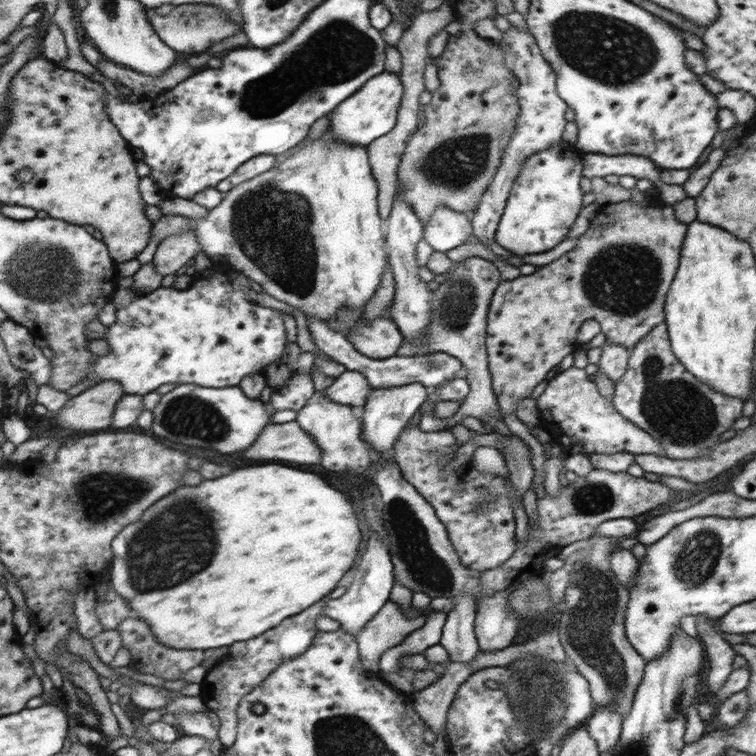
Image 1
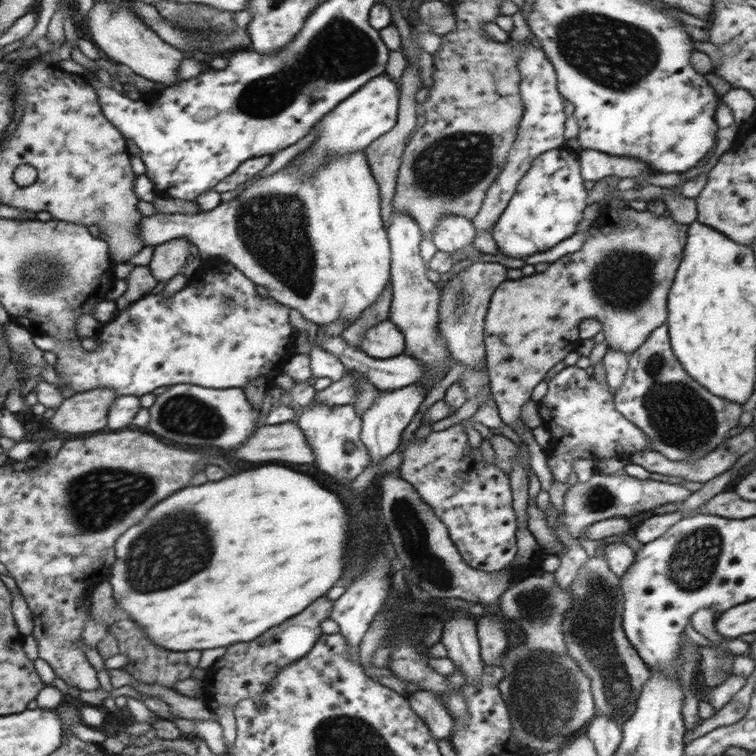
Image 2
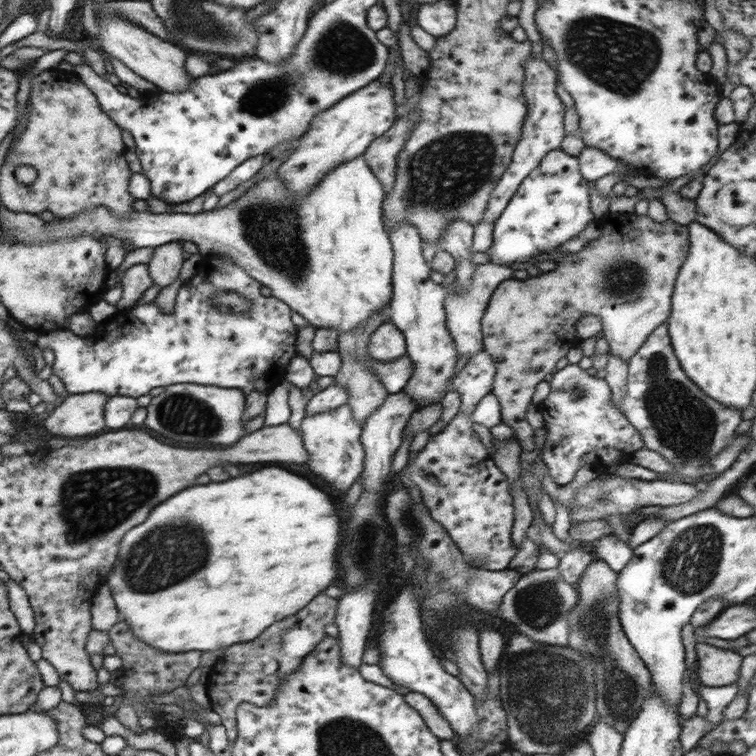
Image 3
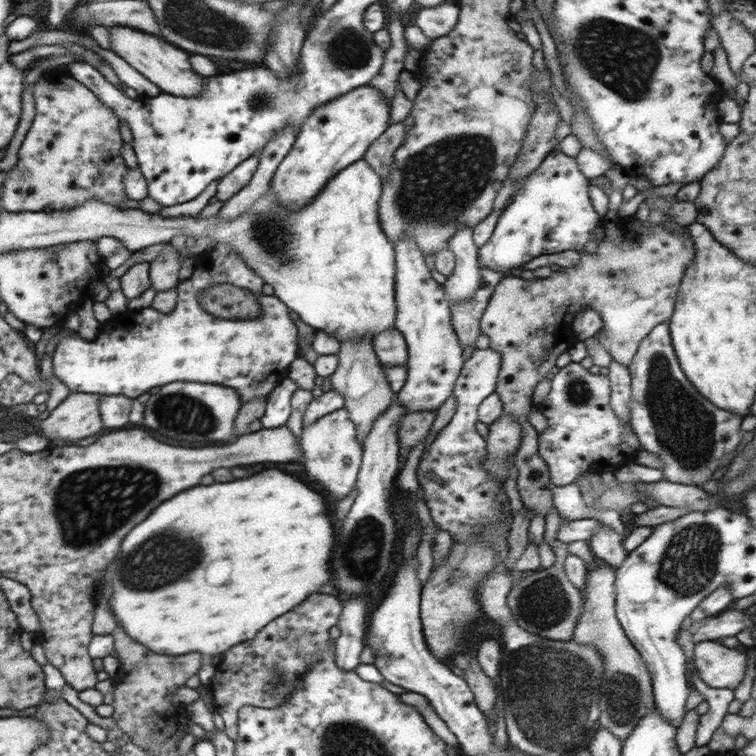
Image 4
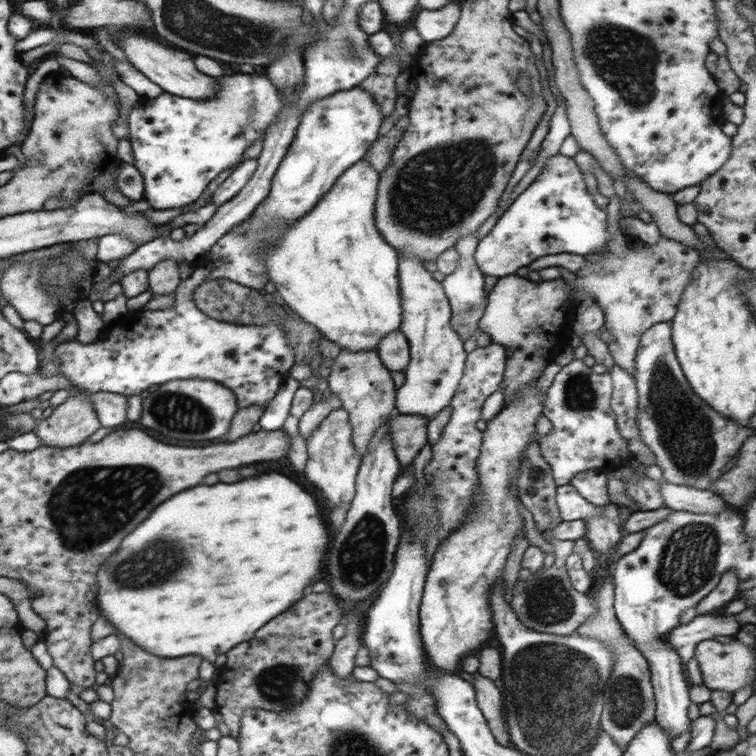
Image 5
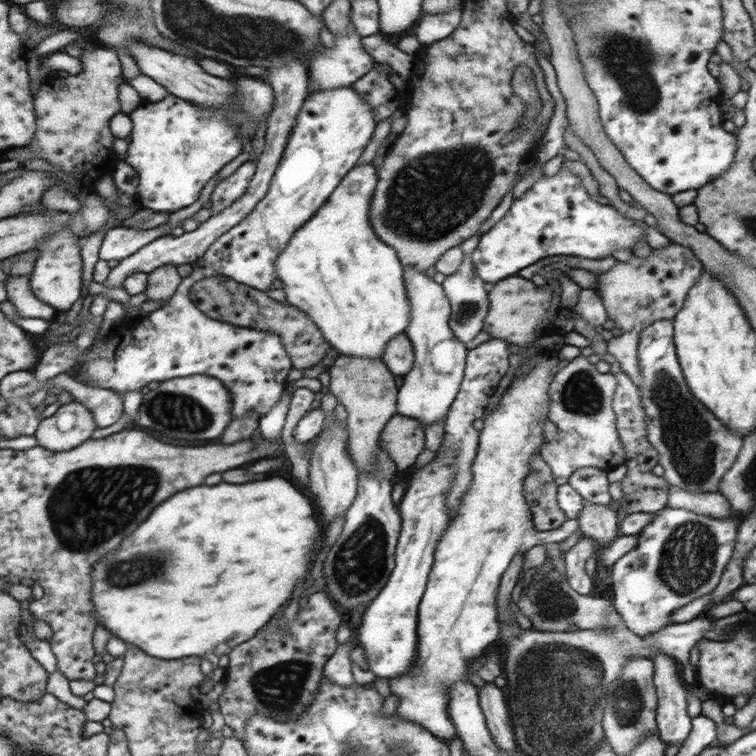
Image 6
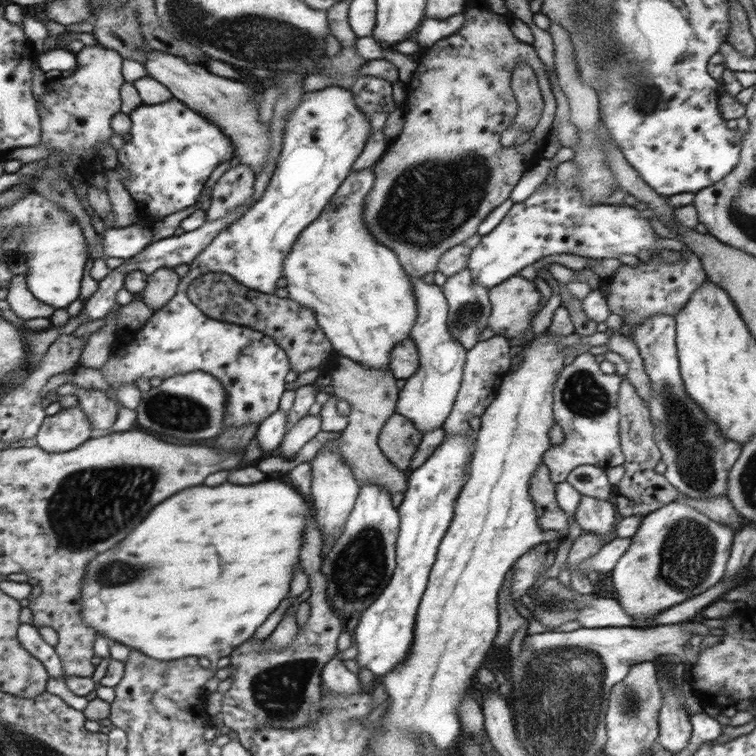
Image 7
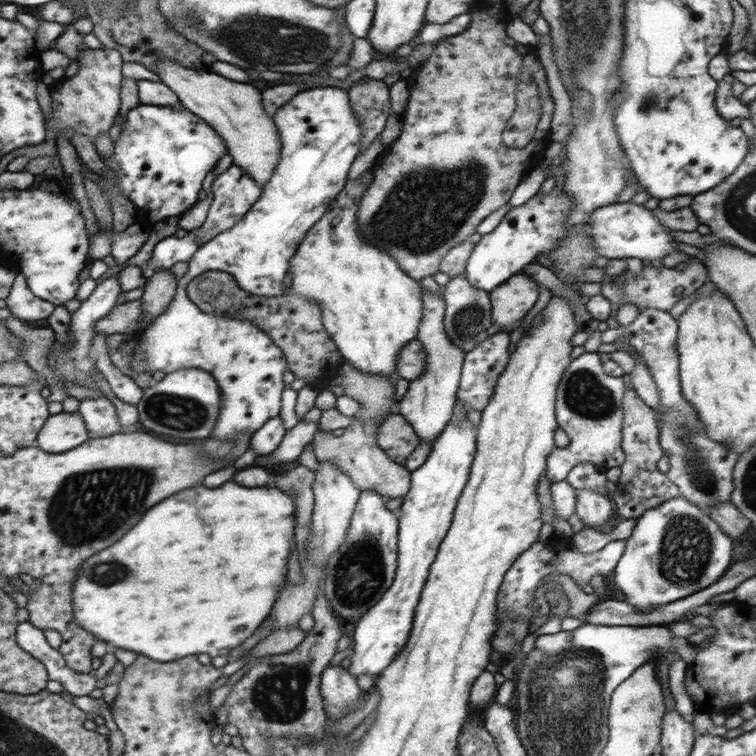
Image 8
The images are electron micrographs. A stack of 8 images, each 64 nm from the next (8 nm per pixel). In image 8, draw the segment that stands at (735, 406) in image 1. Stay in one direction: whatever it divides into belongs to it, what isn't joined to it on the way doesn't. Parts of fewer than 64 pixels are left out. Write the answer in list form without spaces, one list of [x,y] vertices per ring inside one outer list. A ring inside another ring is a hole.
[[[646,309],[632,323],[601,333],[600,340],[604,344],[610,344],[616,339],[624,339],[646,360],[660,395],[661,411],[656,417],[659,443],[669,460],[666,476],[679,488],[682,497],[705,511],[718,503],[730,502],[732,491],[735,490],[733,468],[739,456],[731,451],[731,446],[708,438],[696,409],[682,394],[679,354],[675,349],[678,329],[677,320],[668,311]]]

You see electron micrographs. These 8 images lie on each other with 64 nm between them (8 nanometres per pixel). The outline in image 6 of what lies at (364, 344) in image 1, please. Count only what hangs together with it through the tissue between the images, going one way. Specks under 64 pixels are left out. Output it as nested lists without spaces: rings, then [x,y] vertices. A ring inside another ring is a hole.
[[[405,333],[390,339],[381,356],[383,363],[394,376],[405,376],[414,364],[414,351],[410,339]]]

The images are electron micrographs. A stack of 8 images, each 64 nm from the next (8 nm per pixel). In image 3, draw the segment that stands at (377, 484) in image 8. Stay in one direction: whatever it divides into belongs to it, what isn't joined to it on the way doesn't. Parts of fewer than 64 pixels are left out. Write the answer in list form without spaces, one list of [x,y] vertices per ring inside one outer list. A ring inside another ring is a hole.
[[[389,312],[376,314],[376,316],[370,317],[366,324],[360,325],[356,329],[350,329],[348,332],[340,332],[337,338],[339,344],[338,353],[341,356],[342,366],[338,374],[334,376],[335,384],[347,390],[350,398],[349,405],[352,409],[352,416],[357,421],[360,421],[362,426],[366,417],[370,416],[384,402],[386,396],[389,395],[389,392],[383,387],[383,384],[373,372],[373,368],[369,364],[369,360],[372,358],[367,351],[370,335],[383,324],[383,320],[387,317],[389,317]]]

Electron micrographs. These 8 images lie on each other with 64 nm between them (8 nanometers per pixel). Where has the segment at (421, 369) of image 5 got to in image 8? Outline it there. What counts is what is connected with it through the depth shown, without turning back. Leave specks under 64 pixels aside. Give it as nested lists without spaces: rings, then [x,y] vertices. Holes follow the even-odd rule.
[[[423,291],[421,325],[417,339],[422,343],[426,353],[426,368],[421,377],[409,382],[404,397],[397,401],[399,413],[412,425],[422,443],[432,443],[453,418],[454,407],[457,404],[457,392],[461,381],[461,368],[465,352],[456,346],[446,334],[444,328],[445,300],[439,294]]]

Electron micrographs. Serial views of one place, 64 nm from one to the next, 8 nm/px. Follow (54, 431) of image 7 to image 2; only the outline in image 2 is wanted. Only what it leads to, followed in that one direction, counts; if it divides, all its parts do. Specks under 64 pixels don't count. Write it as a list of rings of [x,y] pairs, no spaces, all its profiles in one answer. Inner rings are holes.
[[[98,388],[66,398],[49,418],[51,428],[68,434],[86,434],[109,424],[109,410],[116,400],[114,389]]]

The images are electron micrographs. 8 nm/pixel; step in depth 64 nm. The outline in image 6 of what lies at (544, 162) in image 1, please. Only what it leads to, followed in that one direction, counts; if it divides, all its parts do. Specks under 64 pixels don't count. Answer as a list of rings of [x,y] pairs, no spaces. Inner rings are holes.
[[[560,168],[554,176],[544,175],[540,180],[536,180],[524,195],[514,199],[504,217],[489,231],[480,235],[479,246],[474,249],[471,259],[476,274],[490,287],[502,279],[518,274],[522,268],[546,256],[568,255],[603,259],[612,257],[612,250],[616,249],[623,248],[632,252],[638,242],[646,241],[642,229],[634,221],[619,213],[614,206],[598,203],[584,189],[583,180],[572,174],[570,170]]]

